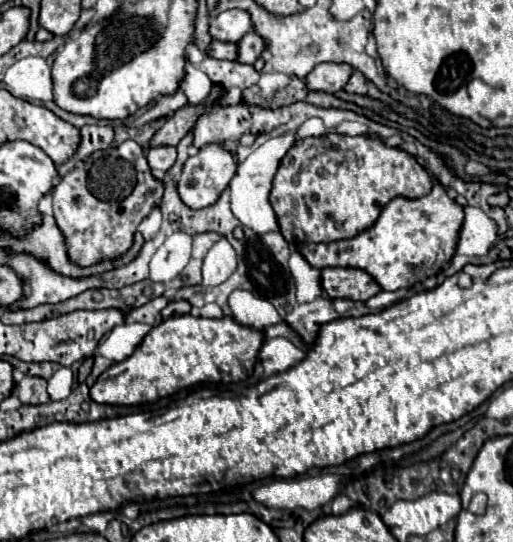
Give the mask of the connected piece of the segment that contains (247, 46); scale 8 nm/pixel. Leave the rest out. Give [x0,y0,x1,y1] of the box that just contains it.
[236,32,264,64]

